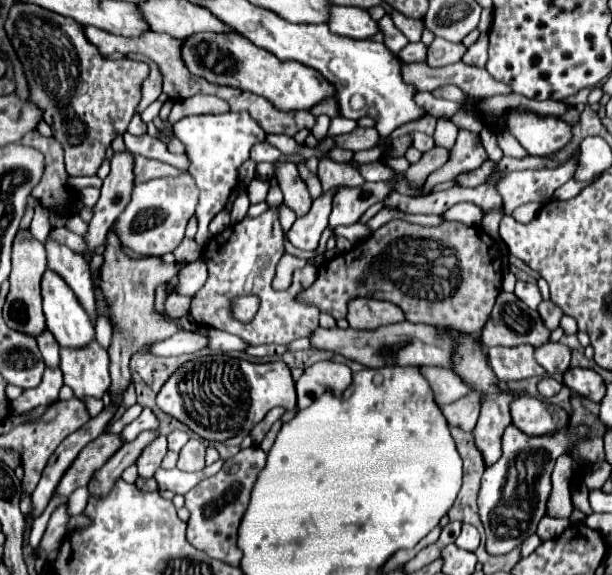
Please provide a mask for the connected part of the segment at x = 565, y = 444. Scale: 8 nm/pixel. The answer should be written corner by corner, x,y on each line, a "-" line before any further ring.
568,423
554,433
554,449
550,435
526,435
518,427
510,425
502,437
502,457
494,467
482,475
482,487
478,491
478,513
486,531
486,551
490,555
506,555
514,547
522,545
526,537
536,533
538,521
546,515
546,501
552,491
550,473
560,455
564,455
578,439
586,437
590,427
580,423

